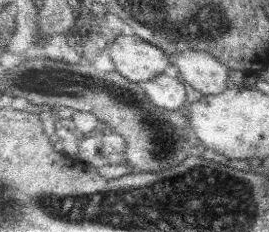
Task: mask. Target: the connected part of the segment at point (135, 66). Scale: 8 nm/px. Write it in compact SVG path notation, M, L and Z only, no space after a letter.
M135 33L132 36L123 34L116 37L111 43L100 42L108 52L108 55L114 62L115 69L131 82L147 82L154 77L163 75L163 71L172 65L170 53L162 50L159 46L153 45L151 42L145 41L142 37Z

